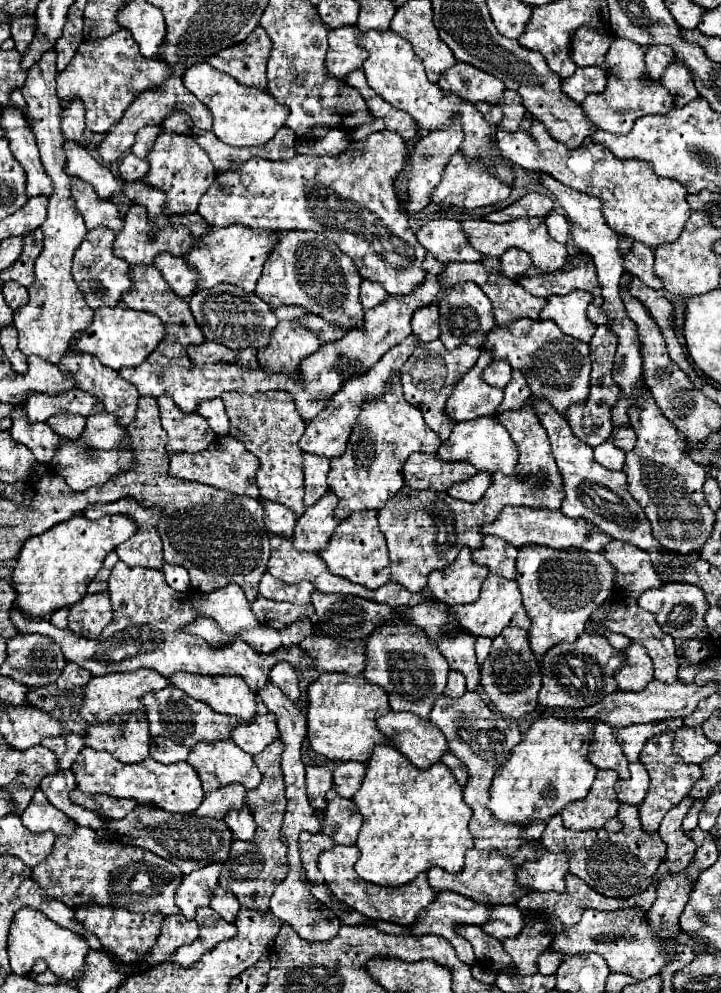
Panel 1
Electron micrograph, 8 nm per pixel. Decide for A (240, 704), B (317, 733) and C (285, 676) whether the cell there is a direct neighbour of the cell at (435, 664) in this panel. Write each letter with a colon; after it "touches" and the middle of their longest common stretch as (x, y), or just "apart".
A: apart
B: touches (380, 687)
C: apart

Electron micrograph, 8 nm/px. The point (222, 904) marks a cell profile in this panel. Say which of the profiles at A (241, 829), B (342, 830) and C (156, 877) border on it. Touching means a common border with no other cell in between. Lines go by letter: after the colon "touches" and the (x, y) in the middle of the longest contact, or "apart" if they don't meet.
A: apart
B: apart
C: apart

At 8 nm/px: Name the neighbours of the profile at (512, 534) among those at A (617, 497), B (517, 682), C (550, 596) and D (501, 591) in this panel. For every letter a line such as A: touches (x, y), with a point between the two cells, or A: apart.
A: touches (588, 521)
B: apart
C: touches (561, 548)
D: apart

